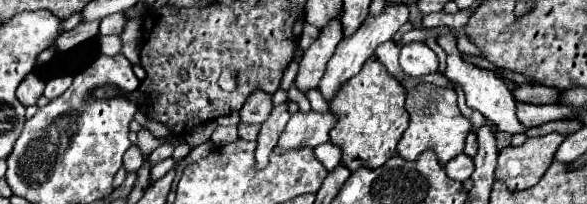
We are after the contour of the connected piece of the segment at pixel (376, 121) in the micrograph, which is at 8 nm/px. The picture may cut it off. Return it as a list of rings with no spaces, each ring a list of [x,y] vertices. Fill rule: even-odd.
[[[370,57],[362,71],[342,85],[342,89],[330,101],[330,111],[340,115],[340,121],[330,131],[330,141],[342,149],[342,165],[346,165],[350,171],[360,167],[376,169],[396,155],[396,145],[410,123],[410,115],[404,109],[404,99],[406,89],[402,89],[402,85],[390,77],[378,57]]]

